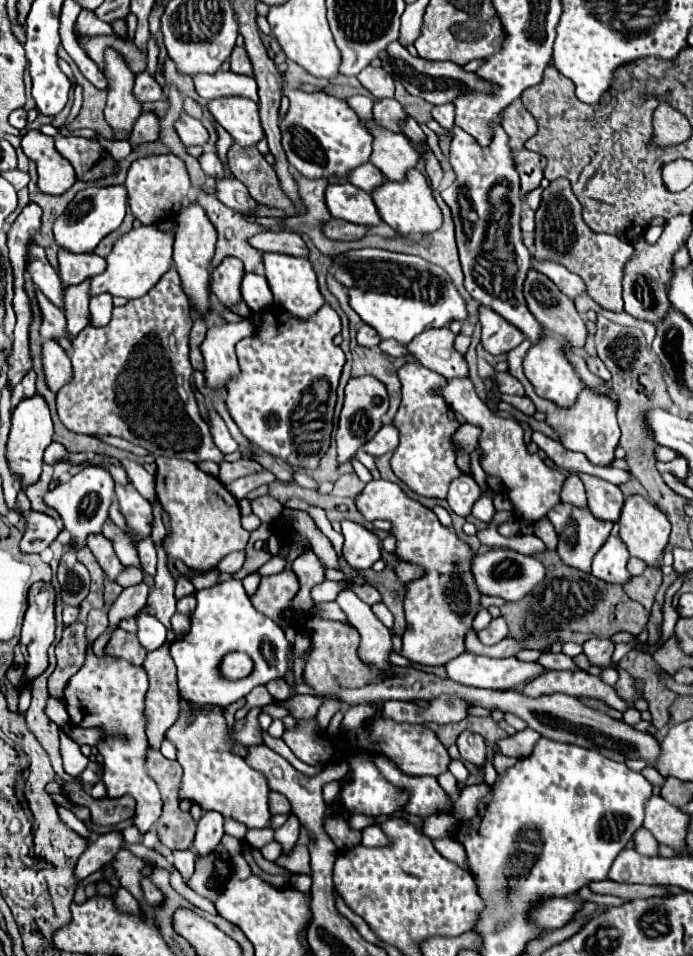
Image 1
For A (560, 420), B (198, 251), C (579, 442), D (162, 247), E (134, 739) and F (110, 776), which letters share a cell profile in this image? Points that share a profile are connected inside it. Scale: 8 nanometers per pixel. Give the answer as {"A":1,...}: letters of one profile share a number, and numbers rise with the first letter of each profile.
{"A":1,"B":2,"C":1,"D":3,"E":4,"F":4}

